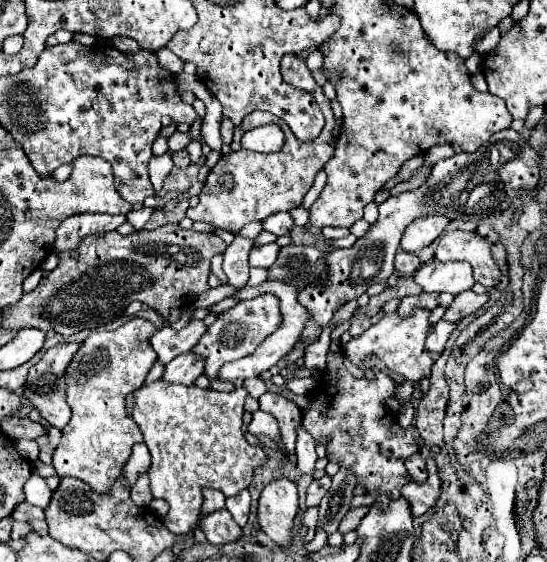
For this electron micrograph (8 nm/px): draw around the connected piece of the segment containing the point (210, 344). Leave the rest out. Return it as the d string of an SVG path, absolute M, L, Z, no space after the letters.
M261 294L253 300L239 302L231 310L217 316L217 320L207 328L207 332L199 338L199 342L195 344L195 348L191 352L205 360L205 376L209 380L217 380L217 372L225 362L251 354L279 326L281 326L281 312L279 312L277 296Z

